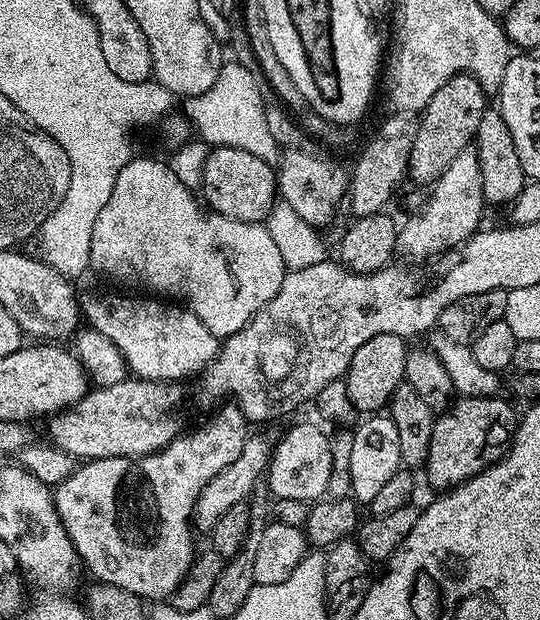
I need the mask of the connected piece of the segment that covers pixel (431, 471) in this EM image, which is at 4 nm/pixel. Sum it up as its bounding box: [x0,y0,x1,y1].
[426,396,518,490]

